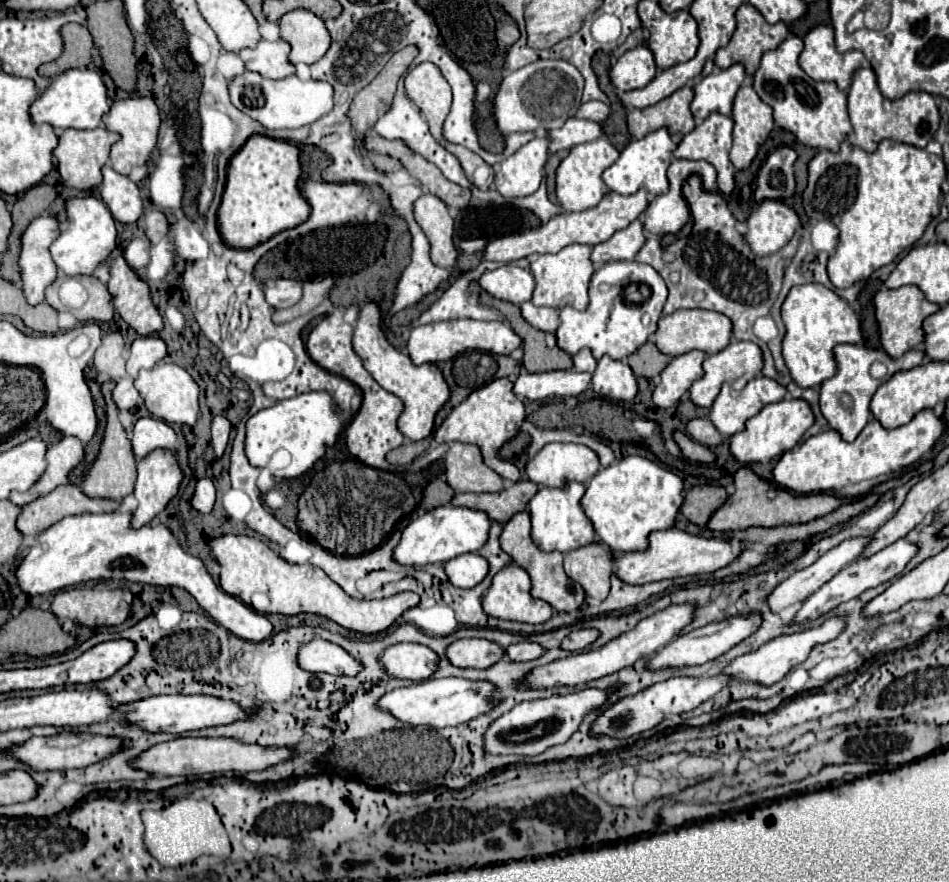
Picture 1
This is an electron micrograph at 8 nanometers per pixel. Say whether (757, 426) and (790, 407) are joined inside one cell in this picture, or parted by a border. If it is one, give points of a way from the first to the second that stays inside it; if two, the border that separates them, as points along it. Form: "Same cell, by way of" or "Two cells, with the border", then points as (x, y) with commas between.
Same cell, by way of (765, 412)

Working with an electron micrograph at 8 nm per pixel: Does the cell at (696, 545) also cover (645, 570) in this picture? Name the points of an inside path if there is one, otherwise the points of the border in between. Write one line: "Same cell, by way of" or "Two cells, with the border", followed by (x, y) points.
Same cell, by way of (653, 566)

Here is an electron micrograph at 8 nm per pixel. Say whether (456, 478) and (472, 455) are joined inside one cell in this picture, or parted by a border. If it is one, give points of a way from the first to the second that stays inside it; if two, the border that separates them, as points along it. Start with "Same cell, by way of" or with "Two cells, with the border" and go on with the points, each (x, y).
Same cell, by way of (463, 467)

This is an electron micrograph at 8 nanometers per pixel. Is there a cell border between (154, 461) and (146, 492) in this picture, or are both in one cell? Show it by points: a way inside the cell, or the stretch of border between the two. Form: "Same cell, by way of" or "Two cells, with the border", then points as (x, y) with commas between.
Same cell, by way of (146, 478), (148, 490)

